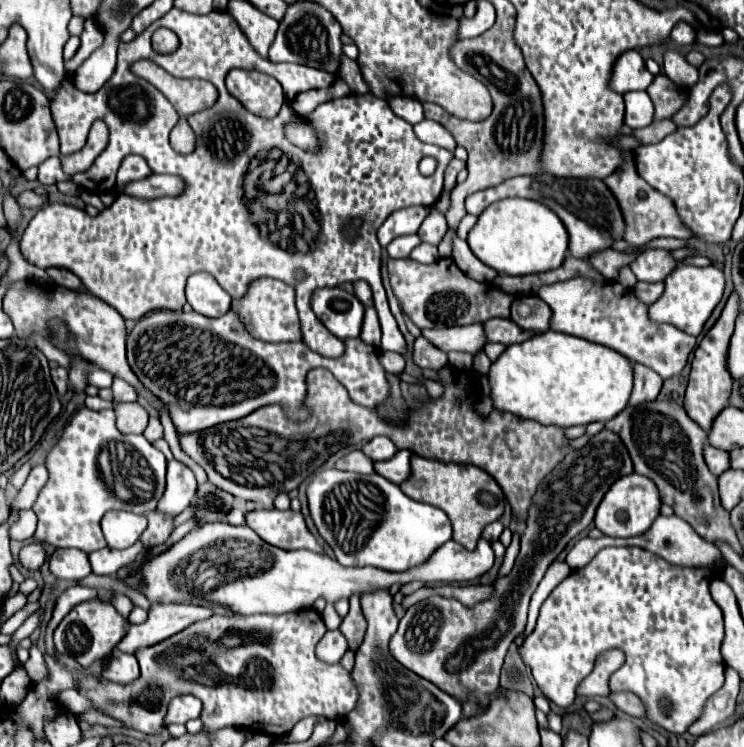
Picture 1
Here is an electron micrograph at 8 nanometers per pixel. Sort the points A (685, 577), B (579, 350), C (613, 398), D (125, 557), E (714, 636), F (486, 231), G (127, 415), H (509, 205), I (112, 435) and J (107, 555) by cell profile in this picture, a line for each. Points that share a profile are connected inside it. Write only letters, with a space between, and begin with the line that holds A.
A E
B C
D J
F H
G
I

